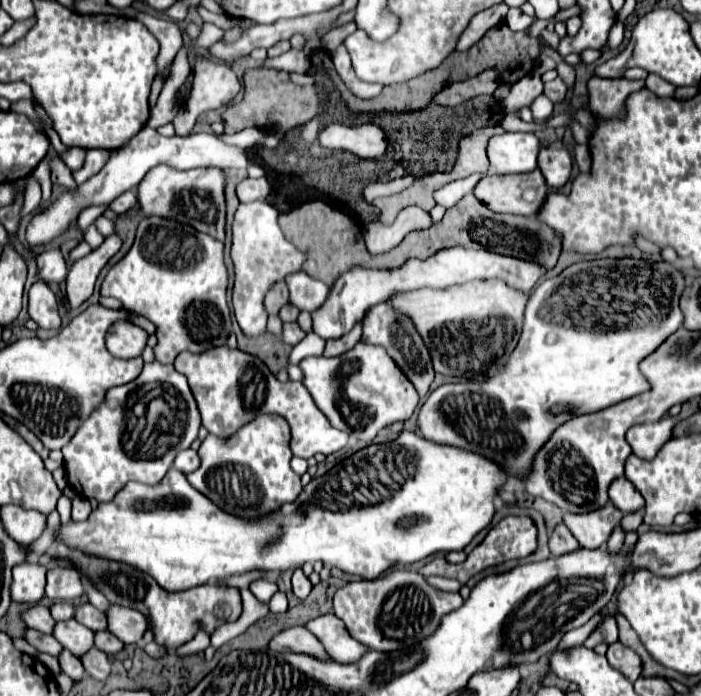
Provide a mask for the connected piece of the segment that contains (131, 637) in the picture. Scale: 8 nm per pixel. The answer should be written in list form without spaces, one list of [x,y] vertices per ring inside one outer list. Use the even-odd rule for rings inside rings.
[[[111,606],[107,612],[107,620],[109,620],[109,632],[113,632],[125,644],[139,642],[149,628],[147,618],[133,608]]]

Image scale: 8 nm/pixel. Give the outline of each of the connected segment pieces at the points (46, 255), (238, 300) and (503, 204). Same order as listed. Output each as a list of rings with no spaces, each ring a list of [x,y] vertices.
[[[59,248],[45,250],[43,254],[37,256],[37,266],[39,266],[39,278],[45,282],[57,282],[61,284],[67,276],[65,260]]]
[[[251,202],[239,204],[233,222],[233,246],[231,260],[235,264],[235,284],[233,284],[233,310],[235,318],[245,336],[257,338],[267,330],[267,310],[265,310],[265,294],[267,290],[285,280],[289,274],[301,272],[307,260],[305,252],[301,252],[295,244],[291,244],[281,228],[279,228],[279,212],[269,202]]]
[[[539,170],[517,176],[491,174],[475,188],[475,196],[487,204],[487,208],[517,216],[537,216],[547,200],[547,194],[549,188]]]

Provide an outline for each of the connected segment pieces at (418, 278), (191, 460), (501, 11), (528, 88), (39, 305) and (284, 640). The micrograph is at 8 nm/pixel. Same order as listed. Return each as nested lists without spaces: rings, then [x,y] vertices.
[[[447,248],[437,252],[437,256],[431,256],[429,260],[407,260],[401,270],[363,270],[363,268],[353,268],[347,274],[341,274],[335,286],[329,292],[327,302],[313,312],[313,332],[321,336],[323,340],[335,340],[345,336],[347,332],[353,330],[357,322],[363,320],[367,308],[373,304],[389,300],[397,292],[409,292],[409,290],[419,290],[419,288],[449,288],[455,284],[465,284],[473,280],[491,280],[499,278],[507,286],[529,294],[539,278],[545,274],[543,268],[537,268],[537,264],[525,264],[521,260],[513,260],[507,256],[497,256],[493,252],[477,252],[477,250],[467,250],[467,248]]]
[[[189,448],[189,450],[183,450],[183,452],[177,454],[173,466],[175,466],[179,472],[189,474],[189,472],[193,472],[193,470],[199,466],[199,456],[197,456],[197,452],[191,450],[191,448]]]
[[[503,2],[499,6],[493,6],[493,8],[487,8],[479,14],[475,14],[469,22],[469,26],[465,28],[465,32],[459,36],[459,42],[457,42],[457,48],[459,52],[467,52],[471,46],[475,46],[487,30],[491,30],[493,26],[497,26],[499,22],[505,20],[505,14],[507,14],[509,6]]]
[[[533,72],[533,74],[529,74],[529,76],[525,76],[525,78],[521,78],[519,82],[513,84],[509,98],[503,100],[503,106],[505,106],[507,112],[513,112],[515,108],[529,106],[531,100],[535,100],[541,94],[543,94],[541,74],[539,72]]]
[[[35,282],[29,290],[29,316],[45,330],[59,328],[61,316],[57,314],[57,298],[47,290],[45,282]]]
[[[299,626],[299,628],[287,628],[285,632],[279,632],[271,644],[271,650],[275,652],[297,652],[297,654],[307,654],[313,656],[321,662],[331,660],[331,656],[327,654],[327,650],[323,648],[323,644],[317,640],[317,636],[313,636],[307,628]]]

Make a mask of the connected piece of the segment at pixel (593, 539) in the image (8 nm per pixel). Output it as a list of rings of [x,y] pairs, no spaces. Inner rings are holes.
[[[609,502],[605,508],[599,508],[597,512],[587,512],[581,516],[565,514],[563,522],[583,548],[593,550],[603,548],[607,544],[611,532],[615,530],[615,526],[619,526],[621,518],[623,514],[617,512],[617,508],[613,508],[613,504]]]

